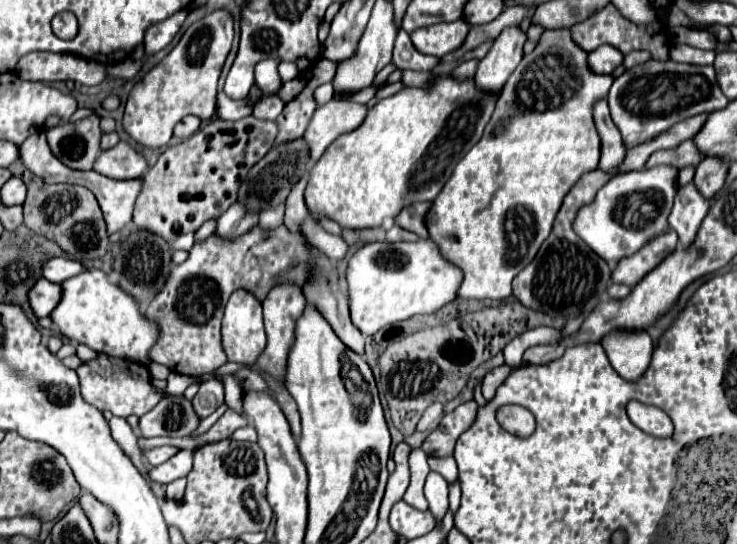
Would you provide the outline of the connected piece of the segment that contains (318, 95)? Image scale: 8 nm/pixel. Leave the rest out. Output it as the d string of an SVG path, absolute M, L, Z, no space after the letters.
M325 83L325 85L317 87L317 89L315 89L315 99L317 99L319 105L331 101L331 99L333 99L333 83Z

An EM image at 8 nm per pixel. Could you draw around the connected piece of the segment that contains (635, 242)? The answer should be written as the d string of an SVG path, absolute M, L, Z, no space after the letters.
M659 165L613 177L597 191L589 205L579 207L573 221L575 233L609 265L637 253L643 247L643 241L649 241L667 229L667 213L671 211L675 189L679 189L677 173L679 169L671 165Z

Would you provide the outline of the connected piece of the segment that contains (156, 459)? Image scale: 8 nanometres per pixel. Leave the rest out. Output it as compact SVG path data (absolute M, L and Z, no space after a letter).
M163 445L163 447L153 447L153 449L145 451L143 455L145 455L147 463L151 463L151 465L159 465L159 463L167 461L169 457L173 457L177 451L179 451L177 447L171 447L171 445Z

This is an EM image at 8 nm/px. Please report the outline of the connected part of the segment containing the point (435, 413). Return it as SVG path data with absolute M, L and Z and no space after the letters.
M439 401L431 403L425 409L425 413L423 413L423 417L421 417L419 425L417 425L417 431L427 431L433 423L437 423L441 419L441 413L443 413L443 403L439 403Z

